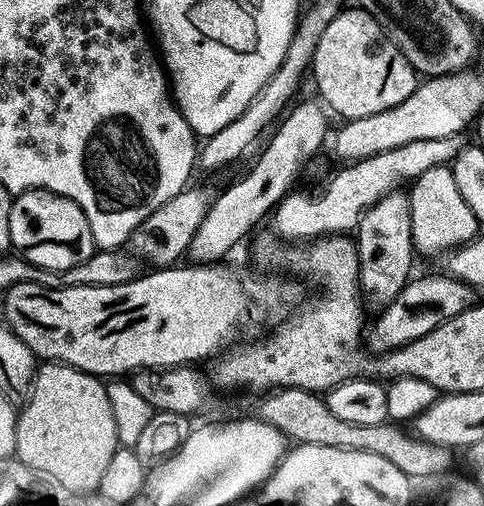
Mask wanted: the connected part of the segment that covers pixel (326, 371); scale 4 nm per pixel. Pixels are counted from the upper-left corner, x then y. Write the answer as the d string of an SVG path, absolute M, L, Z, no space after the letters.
M344 233L322 235L299 245L267 234L252 247L255 266L301 275L318 283L321 295L309 307L302 308L300 315L285 318L263 341L221 351L211 360L212 368L206 371L207 378L228 391L241 387L244 391L267 393L281 387L297 387L303 391L327 393L339 383L357 378L364 367L364 359L356 348L366 331L366 307L361 298L356 244Z

